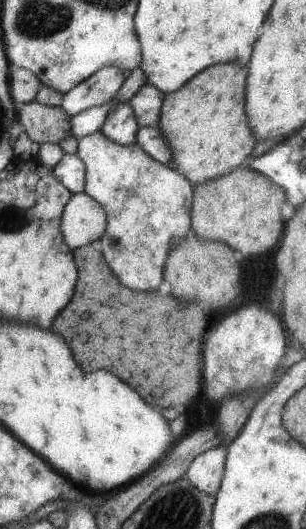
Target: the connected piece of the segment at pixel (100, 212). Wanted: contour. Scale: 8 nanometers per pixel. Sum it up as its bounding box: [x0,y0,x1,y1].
[61,191,107,249]

